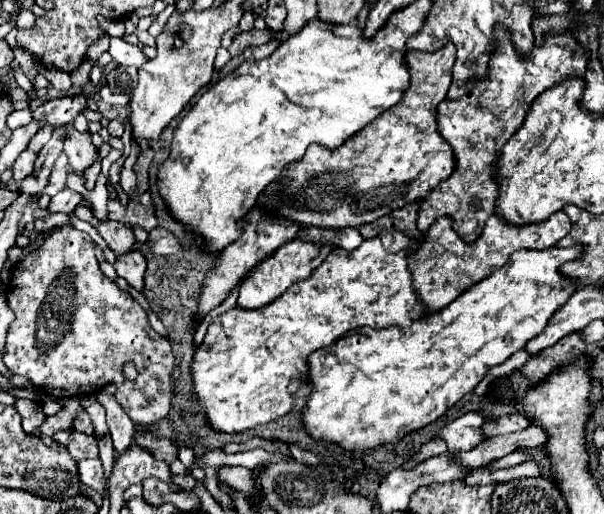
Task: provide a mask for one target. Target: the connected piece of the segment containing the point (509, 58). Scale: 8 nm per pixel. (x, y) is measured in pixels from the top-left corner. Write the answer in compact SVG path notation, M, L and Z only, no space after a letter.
M504 26L496 28L498 48L490 58L488 76L468 84L468 96L462 96L454 102L442 100L436 110L438 134L452 146L456 166L450 178L440 182L430 194L418 200L418 218L416 226L424 234L430 224L440 218L452 218L452 226L458 236L466 242L474 242L486 220L494 212L494 200L498 198L498 184L494 180L492 162L498 158L498 150L510 140L510 136L522 126L530 104L544 90L564 82L566 78L582 76L588 64L588 52L572 38L572 34L558 34L546 38L542 48L534 48L526 58L520 58L514 52L510 42L510 32Z

